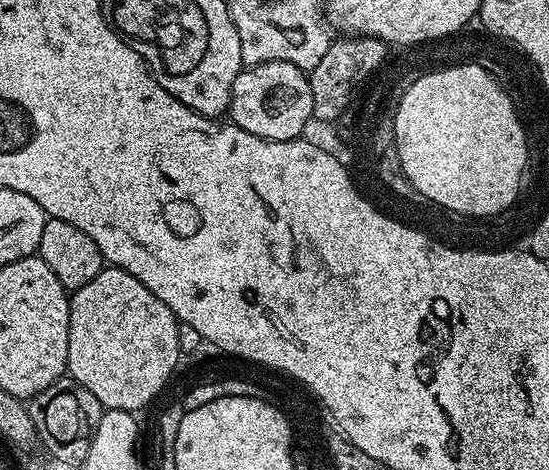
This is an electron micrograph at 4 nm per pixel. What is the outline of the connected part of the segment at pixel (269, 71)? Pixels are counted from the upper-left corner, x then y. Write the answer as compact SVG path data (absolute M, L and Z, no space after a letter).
M275 59L254 67L245 67L235 77L227 112L232 126L247 129L255 137L271 141L291 141L306 134L305 126L313 119L311 85L306 72L288 59Z

